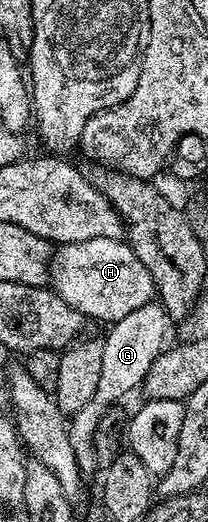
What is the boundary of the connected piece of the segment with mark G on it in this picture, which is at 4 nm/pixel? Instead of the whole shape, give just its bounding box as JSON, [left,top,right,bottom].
[68,302,169,477]

